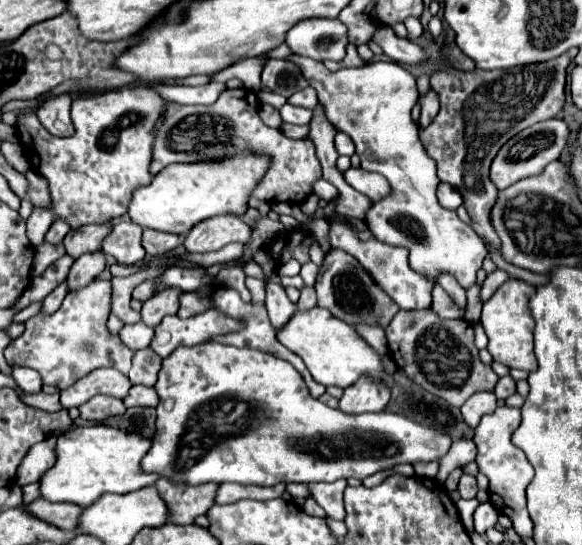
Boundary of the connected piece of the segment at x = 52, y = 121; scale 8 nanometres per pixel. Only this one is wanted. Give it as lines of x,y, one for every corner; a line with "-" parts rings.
59,95
41,107
37,111
37,117
49,133
57,137
69,137
71,133
75,133
73,121
69,117
69,107
71,107
71,97

